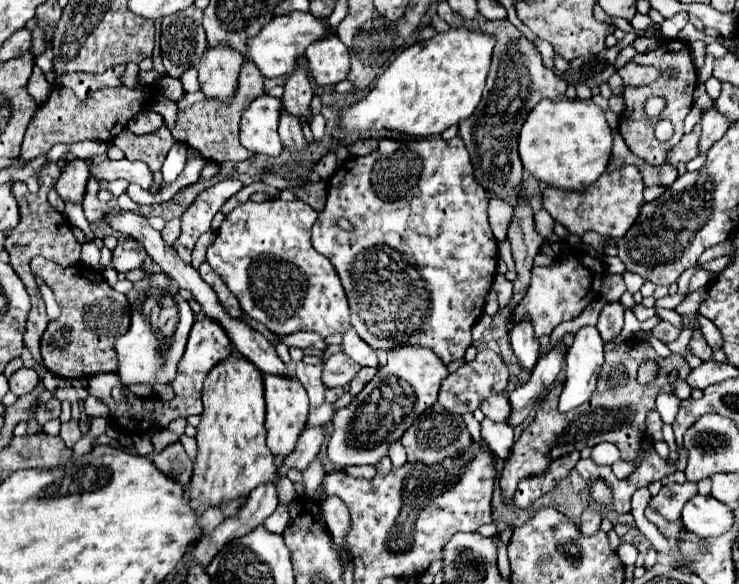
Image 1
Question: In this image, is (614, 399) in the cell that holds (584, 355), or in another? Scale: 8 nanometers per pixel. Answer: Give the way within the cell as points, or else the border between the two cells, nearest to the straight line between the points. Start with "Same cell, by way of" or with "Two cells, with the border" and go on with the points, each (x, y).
Two cells, with the border (563, 384), (558, 408), (560, 412), (566, 413), (585, 404), (592, 397), (599, 376)

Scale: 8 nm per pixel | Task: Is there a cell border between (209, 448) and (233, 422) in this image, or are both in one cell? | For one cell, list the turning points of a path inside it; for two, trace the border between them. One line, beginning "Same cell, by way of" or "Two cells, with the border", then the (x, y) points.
Same cell, by way of (224, 446)

